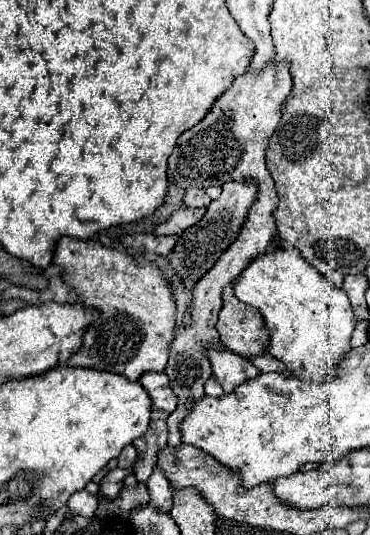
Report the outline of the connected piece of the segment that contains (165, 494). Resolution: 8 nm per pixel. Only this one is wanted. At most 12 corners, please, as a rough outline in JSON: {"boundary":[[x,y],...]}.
{"boundary":[[157,469],[147,481],[149,503],[169,513],[173,493]]}

